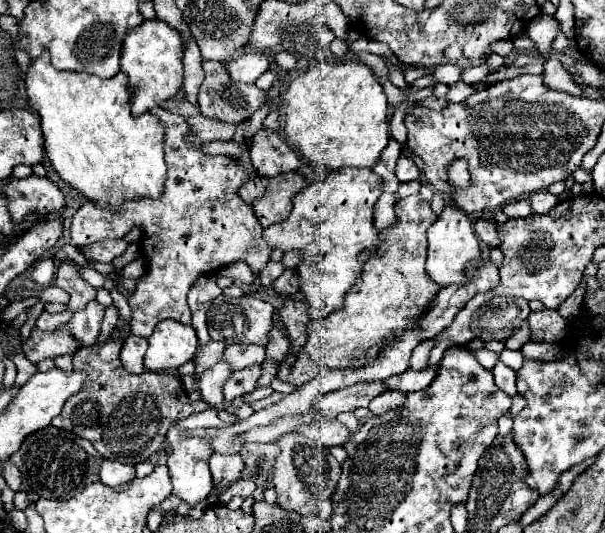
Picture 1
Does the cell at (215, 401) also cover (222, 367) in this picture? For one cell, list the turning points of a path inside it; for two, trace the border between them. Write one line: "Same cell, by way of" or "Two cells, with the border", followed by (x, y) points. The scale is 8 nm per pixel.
Same cell, by way of (214, 384)

